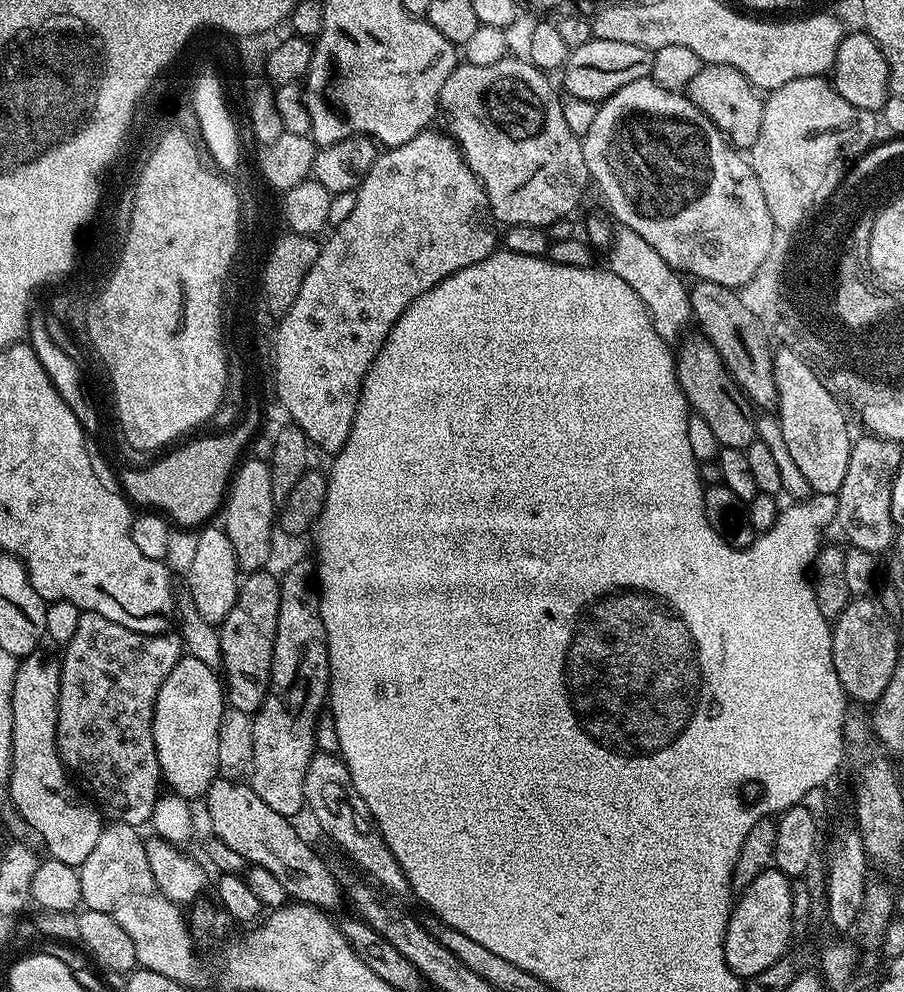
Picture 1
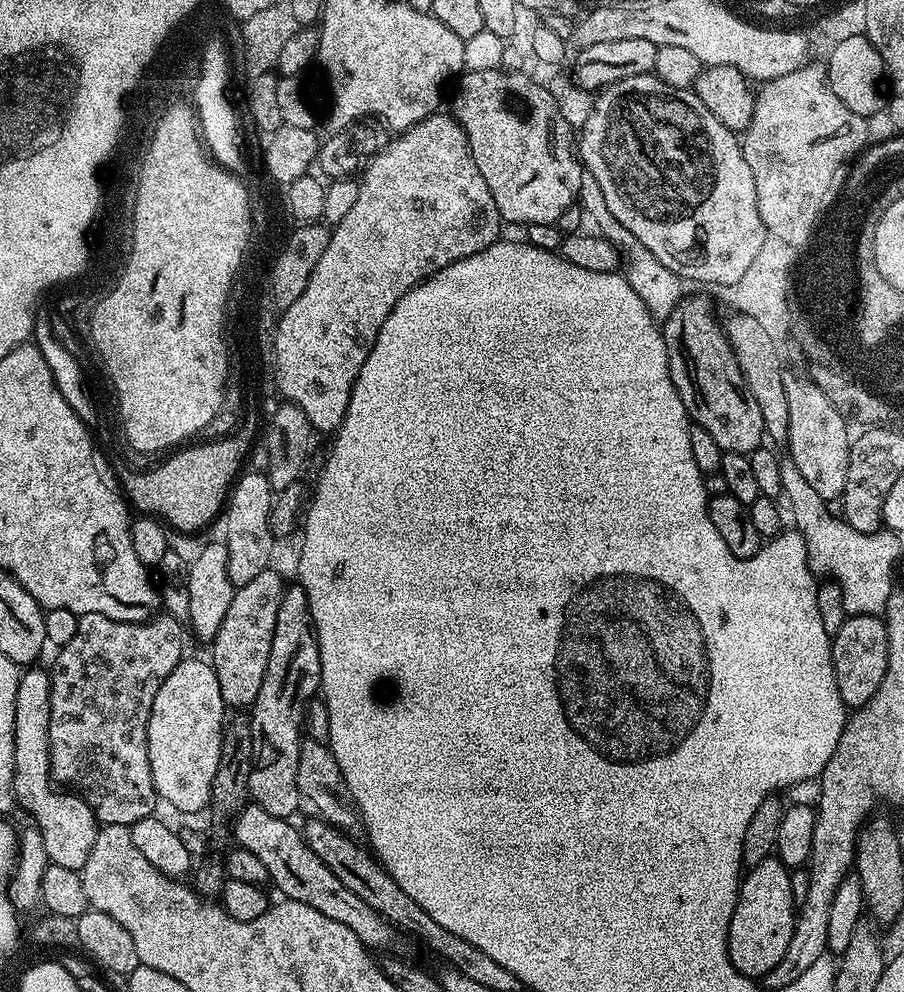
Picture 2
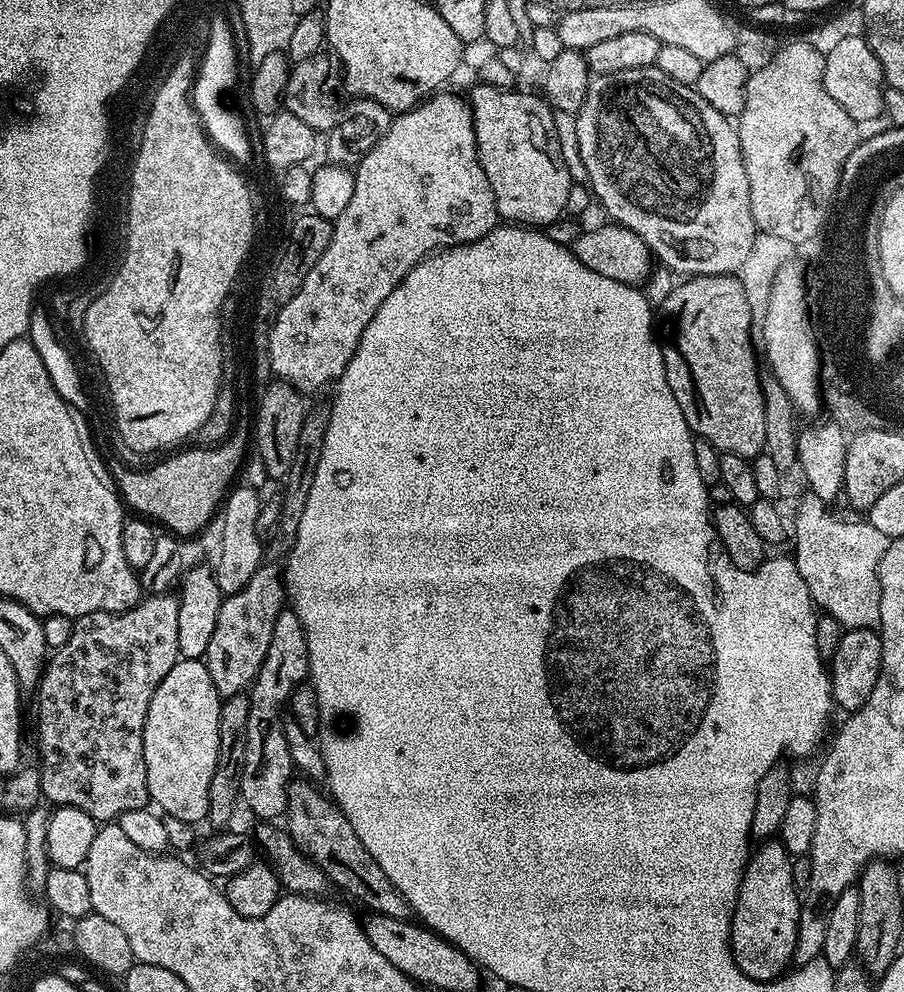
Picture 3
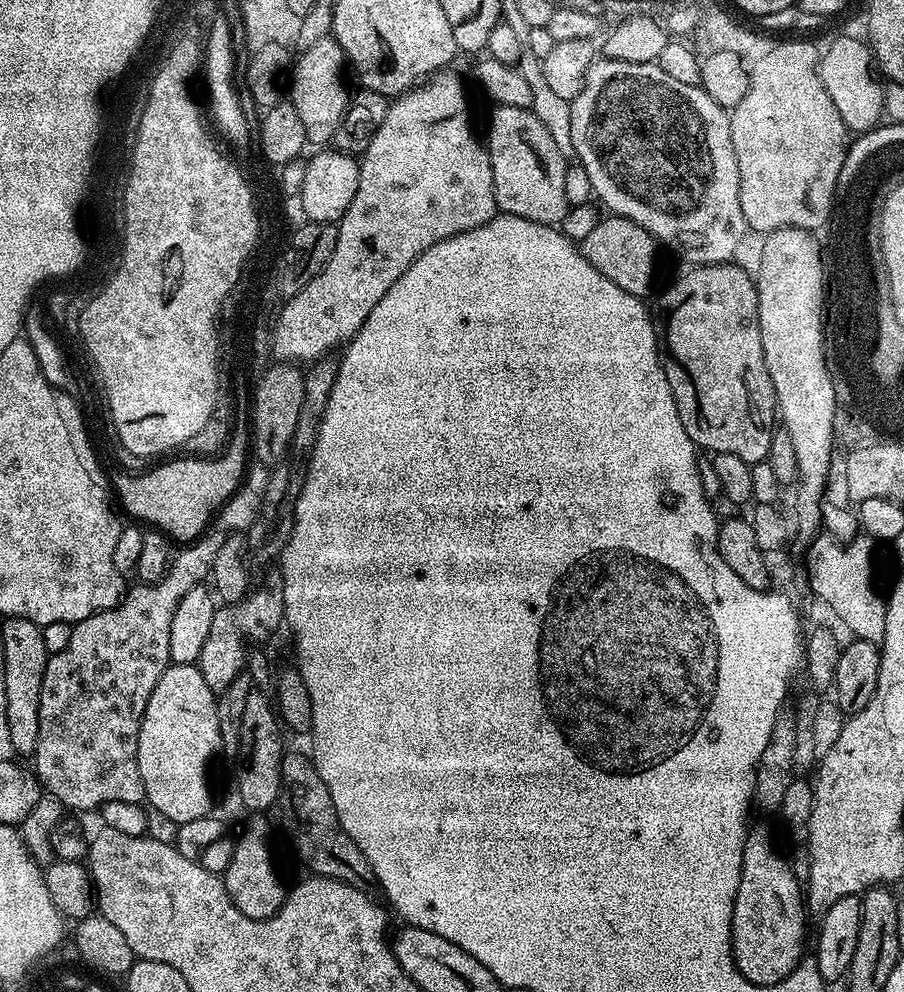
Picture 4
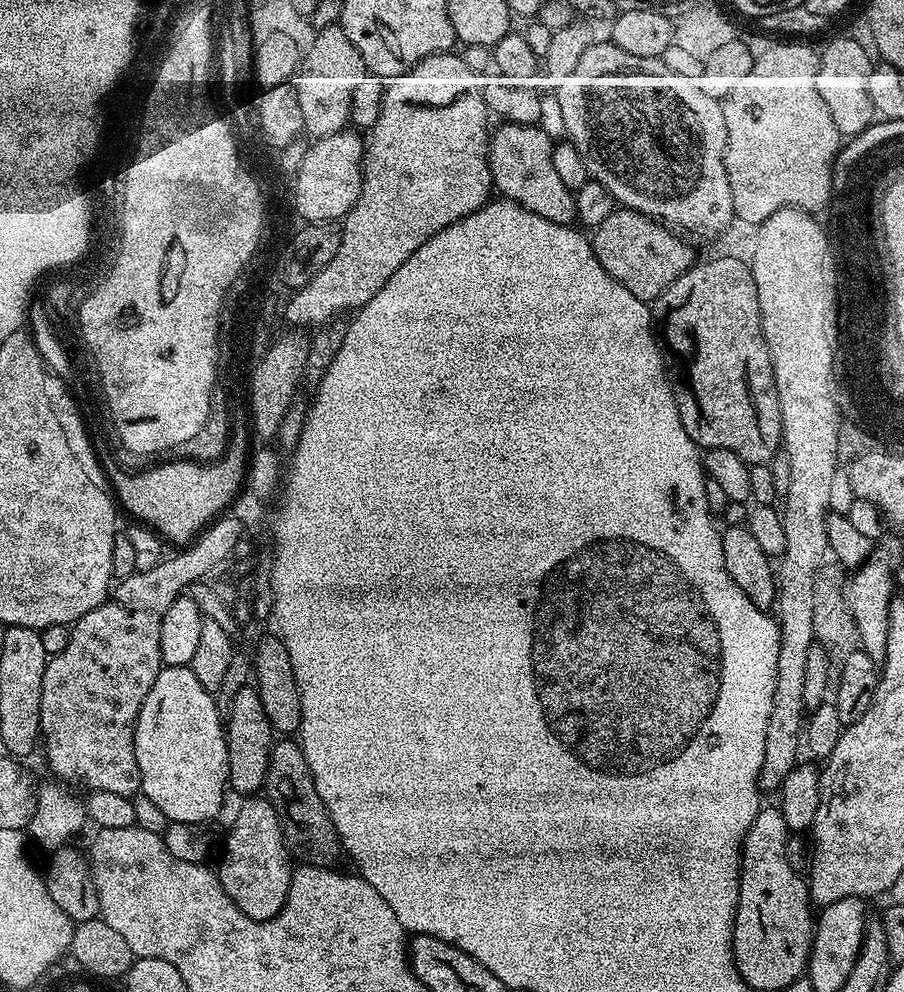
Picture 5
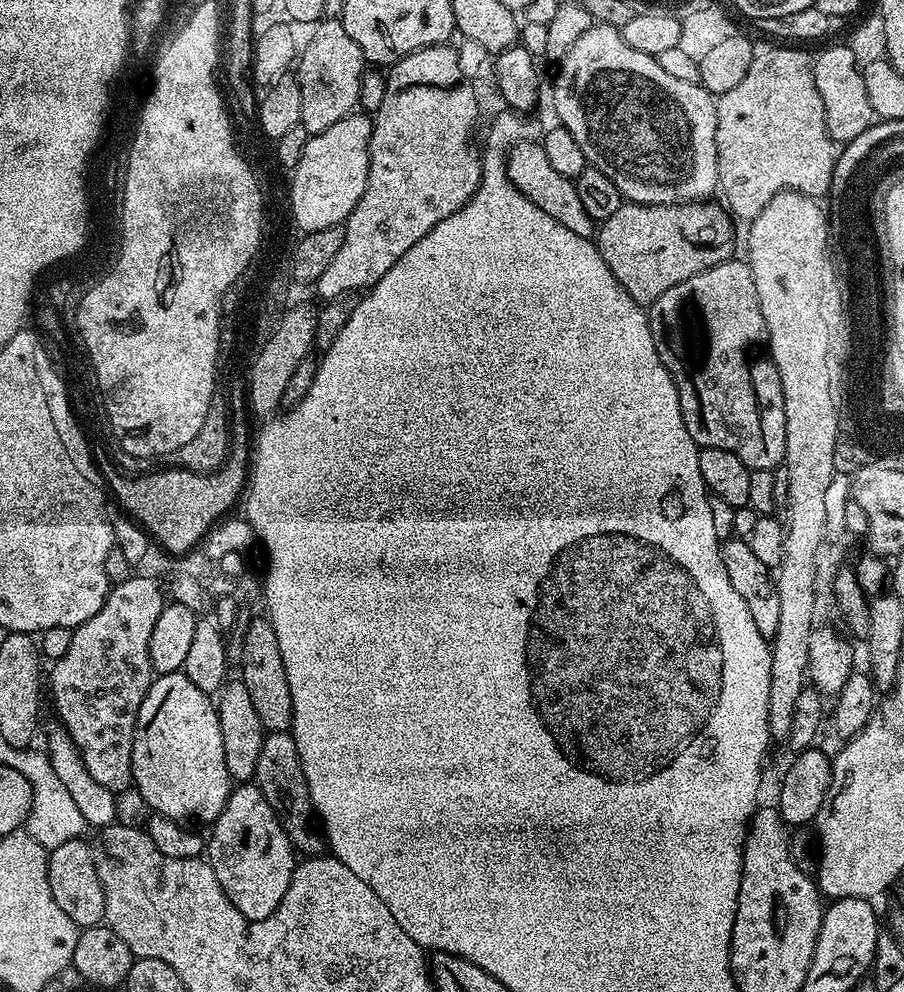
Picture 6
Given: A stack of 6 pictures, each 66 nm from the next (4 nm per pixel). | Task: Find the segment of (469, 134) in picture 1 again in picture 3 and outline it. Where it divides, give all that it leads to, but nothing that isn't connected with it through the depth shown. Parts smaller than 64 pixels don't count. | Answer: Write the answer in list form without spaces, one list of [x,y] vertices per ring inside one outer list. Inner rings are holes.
[[[483,82],[470,95],[472,121],[476,131],[476,149],[490,178],[490,190],[494,190],[496,215],[501,221],[516,226],[547,226],[565,215],[566,197],[570,194],[573,181],[562,160],[562,151],[555,133],[554,110],[535,91],[517,91],[515,87],[494,88]]]

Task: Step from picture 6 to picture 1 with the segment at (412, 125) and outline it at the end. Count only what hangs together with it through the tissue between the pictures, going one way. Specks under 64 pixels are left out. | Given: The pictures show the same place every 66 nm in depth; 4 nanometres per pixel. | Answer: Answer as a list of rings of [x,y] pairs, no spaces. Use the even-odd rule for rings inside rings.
[[[425,130],[419,132],[410,142],[406,142],[397,148],[389,148],[377,155],[374,166],[364,175],[364,180],[356,189],[356,201],[354,211],[346,218],[346,222],[335,225],[331,229],[332,237],[320,244],[320,253],[310,266],[310,274],[306,274],[306,282],[302,282],[302,290],[298,290],[298,298],[294,298],[294,306],[280,319],[275,329],[275,391],[274,396],[280,399],[282,407],[288,411],[288,416],[293,425],[302,430],[302,434],[308,439],[313,449],[321,448],[324,452],[335,454],[342,450],[346,438],[350,438],[350,430],[354,426],[354,414],[358,410],[360,391],[364,385],[366,374],[372,363],[376,361],[377,354],[382,350],[390,330],[402,318],[402,314],[422,294],[426,294],[438,282],[442,282],[450,274],[458,270],[466,270],[466,266],[474,266],[485,260],[498,248],[498,221],[492,215],[490,202],[486,198],[486,190],[482,182],[470,170],[470,166],[464,161],[464,156],[456,147],[455,140],[443,131],[432,132]]]

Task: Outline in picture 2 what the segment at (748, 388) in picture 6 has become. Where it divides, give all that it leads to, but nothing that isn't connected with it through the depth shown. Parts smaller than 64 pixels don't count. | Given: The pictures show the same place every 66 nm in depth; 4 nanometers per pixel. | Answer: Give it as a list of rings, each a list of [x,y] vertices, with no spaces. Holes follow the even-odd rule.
[[[685,295],[662,322],[668,351],[670,378],[686,406],[692,424],[702,426],[723,452],[751,454],[765,439],[758,402],[748,393],[742,370],[734,358],[728,337],[712,317],[712,304],[704,296]]]

